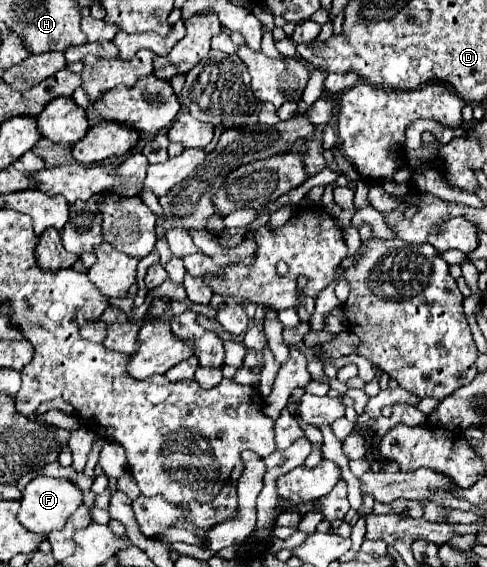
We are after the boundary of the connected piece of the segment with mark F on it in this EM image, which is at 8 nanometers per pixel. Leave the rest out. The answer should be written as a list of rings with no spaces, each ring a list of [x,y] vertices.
[[[34,477],[22,493],[22,507],[18,513],[18,521],[32,533],[50,533],[62,529],[80,503],[82,503],[82,493],[68,479]]]

